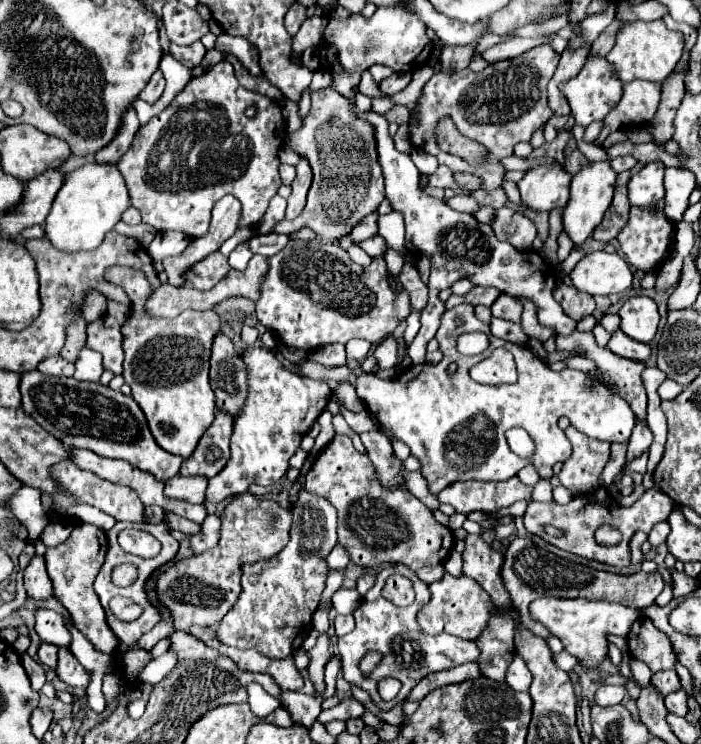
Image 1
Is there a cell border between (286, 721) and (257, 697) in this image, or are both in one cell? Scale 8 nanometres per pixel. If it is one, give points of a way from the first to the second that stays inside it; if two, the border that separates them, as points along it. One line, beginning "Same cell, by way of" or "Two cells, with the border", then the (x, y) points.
Two cells, with the border (260, 719), (266, 718), (268, 715), (270, 715), (270, 713), (273, 713), (279, 706), (281, 706)

